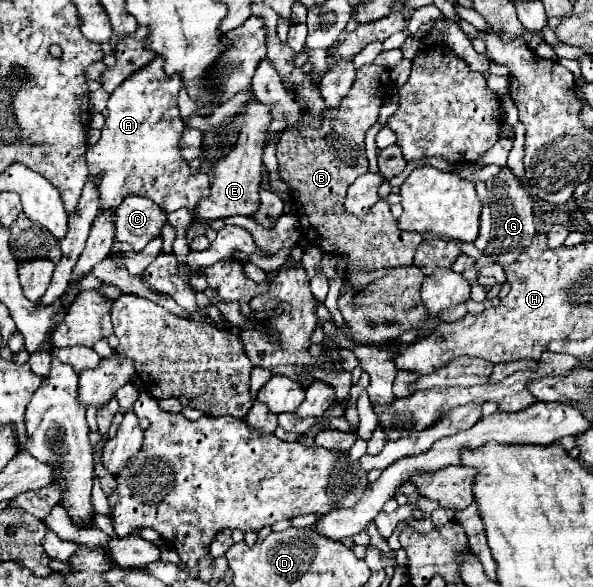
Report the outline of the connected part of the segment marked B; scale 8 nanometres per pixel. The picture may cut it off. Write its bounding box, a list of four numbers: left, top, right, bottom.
[276,65,422,271]

